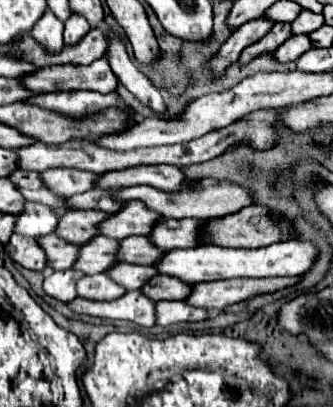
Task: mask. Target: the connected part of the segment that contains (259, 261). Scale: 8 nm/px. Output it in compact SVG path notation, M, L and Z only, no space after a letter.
M279 242L265 248L221 248L221 246L197 246L197 250L169 250L163 254L161 260L153 264L153 268L159 274L173 274L175 278L181 278L183 282L195 284L203 280L221 280L221 278L267 278L267 276L299 276L315 260L315 246L309 242Z

